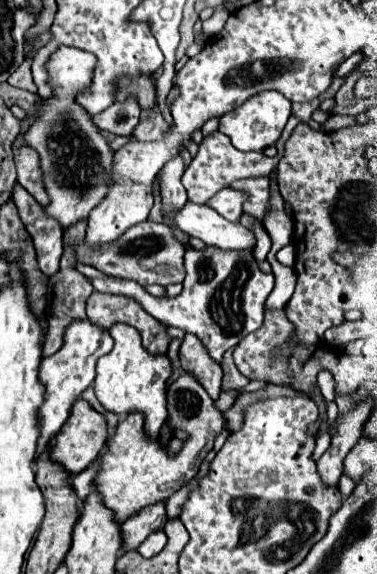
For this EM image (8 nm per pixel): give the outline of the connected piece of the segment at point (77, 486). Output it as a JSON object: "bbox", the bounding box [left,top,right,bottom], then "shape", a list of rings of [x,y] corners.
{"bbox":[72,453,102,502],"shape":[[[102,453],[98,455],[97,459],[85,471],[72,478],[72,485],[81,502],[85,501],[91,491],[93,479],[99,470],[99,463],[101,463],[101,455]]]}

